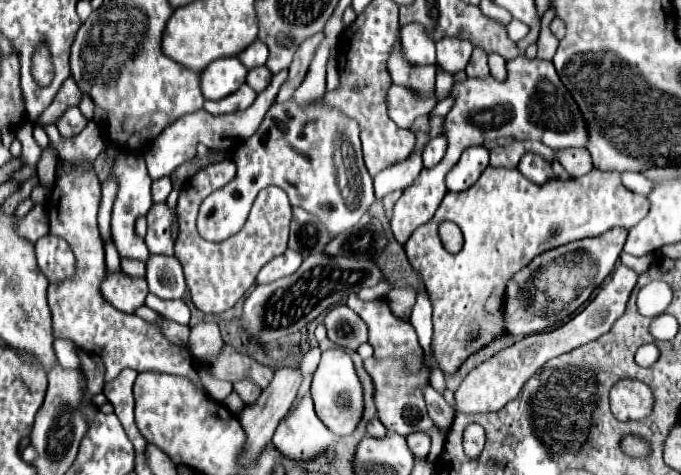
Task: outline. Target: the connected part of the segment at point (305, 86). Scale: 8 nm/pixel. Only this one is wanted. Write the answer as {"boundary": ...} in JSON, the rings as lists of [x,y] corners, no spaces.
{"boundary":[[[324,41],[316,49],[314,59],[310,63],[310,69],[294,93],[294,99],[298,103],[306,105],[306,103],[322,99],[322,95],[326,93],[326,61],[328,61],[328,45]]]}

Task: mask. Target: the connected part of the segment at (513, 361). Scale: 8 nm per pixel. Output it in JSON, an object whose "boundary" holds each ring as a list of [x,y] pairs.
{"boundary":[[[620,265],[612,277],[608,281],[604,281],[606,285],[602,285],[598,289],[598,295],[588,303],[588,307],[578,313],[574,319],[570,319],[568,323],[564,323],[562,327],[554,329],[554,331],[546,331],[546,333],[536,333],[536,335],[528,335],[522,341],[516,341],[514,345],[502,349],[500,353],[496,353],[492,359],[484,361],[482,365],[478,365],[476,369],[472,369],[468,373],[468,377],[462,381],[460,389],[456,391],[456,411],[462,413],[482,413],[482,411],[500,411],[508,401],[516,399],[522,385],[538,371],[542,369],[542,365],[562,353],[568,353],[580,345],[586,345],[594,339],[598,339],[600,335],[608,333],[614,325],[614,321],[618,317],[624,315],[626,311],[626,303],[630,299],[630,293],[636,285],[638,275],[628,269],[626,265]]]}

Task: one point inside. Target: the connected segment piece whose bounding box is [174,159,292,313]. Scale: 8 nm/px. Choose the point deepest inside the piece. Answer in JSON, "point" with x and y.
{"point":[217,274]}

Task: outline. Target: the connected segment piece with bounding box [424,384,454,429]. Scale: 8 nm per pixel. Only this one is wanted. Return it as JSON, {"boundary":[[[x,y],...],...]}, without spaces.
{"boundary":[[[430,384],[424,390],[424,398],[430,418],[434,425],[440,429],[448,429],[452,425],[454,419],[454,411],[442,395],[438,395],[438,391],[434,391]]]}

